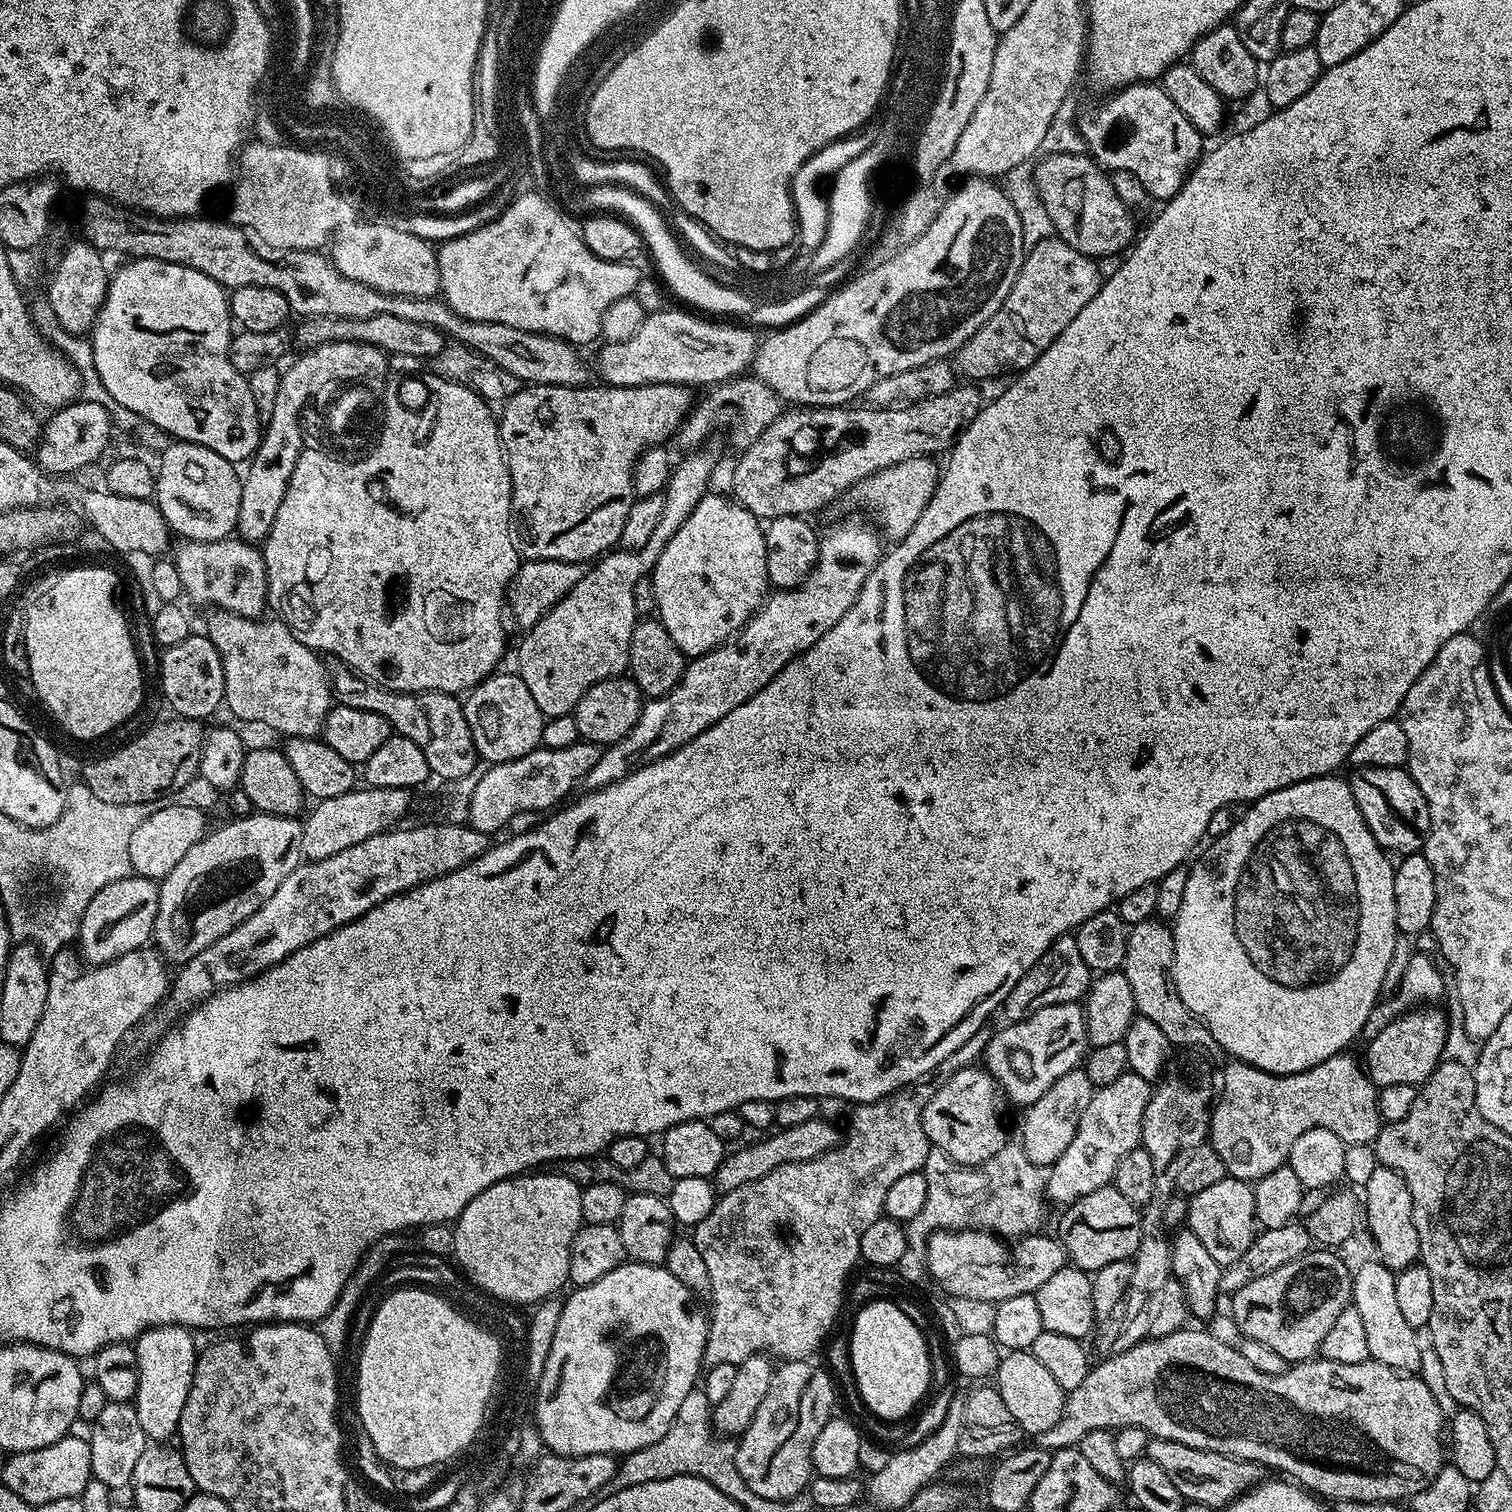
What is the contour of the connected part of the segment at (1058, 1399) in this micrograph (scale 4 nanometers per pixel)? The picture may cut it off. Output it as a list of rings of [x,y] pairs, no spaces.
[[[1031,1350],[1008,1352],[1001,1355],[1000,1364],[994,1373],[994,1387],[1002,1394],[1002,1402],[1014,1414],[1014,1422],[1018,1422],[1021,1433],[1039,1434],[1050,1430],[1058,1418],[1062,1418],[1066,1394],[1058,1381],[1038,1363]]]

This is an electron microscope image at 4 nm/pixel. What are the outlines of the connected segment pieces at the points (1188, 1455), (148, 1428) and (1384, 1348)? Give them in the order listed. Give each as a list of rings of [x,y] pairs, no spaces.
[[[1154,1438],[1149,1439],[1146,1456],[1154,1462],[1160,1460],[1158,1466],[1162,1466],[1166,1474],[1172,1472],[1170,1479],[1174,1486],[1178,1486],[1185,1501],[1205,1504],[1214,1510],[1227,1509],[1237,1496],[1261,1479],[1262,1468],[1259,1464],[1251,1464],[1249,1460],[1236,1460],[1226,1454],[1207,1452],[1194,1446],[1182,1446],[1182,1442],[1157,1444]]]
[[[163,1324],[157,1328],[148,1328],[134,1341],[138,1370],[134,1407],[138,1422],[149,1441],[168,1442],[177,1435],[182,1406],[186,1406],[186,1394],[190,1394],[198,1355],[196,1340],[192,1336],[195,1335],[181,1324]]]
[[[1379,1258],[1364,1260],[1352,1272],[1351,1307],[1362,1314],[1366,1330],[1366,1346],[1371,1359],[1382,1362],[1401,1374],[1416,1374],[1420,1370],[1420,1342],[1417,1329],[1411,1328],[1397,1305],[1395,1282],[1397,1273],[1387,1268]]]

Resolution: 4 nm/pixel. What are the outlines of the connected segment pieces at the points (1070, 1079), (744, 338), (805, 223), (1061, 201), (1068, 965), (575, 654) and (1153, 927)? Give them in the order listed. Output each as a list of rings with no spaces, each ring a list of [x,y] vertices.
[[[1075,1068],[1060,1076],[1042,1096],[1025,1111],[1020,1145],[1027,1161],[1035,1169],[1048,1168],[1065,1153],[1081,1122],[1081,1114],[1091,1107],[1094,1085],[1082,1068]]]
[[[650,312],[645,315],[642,326],[626,342],[601,343],[600,353],[594,362],[595,375],[600,375],[605,385],[614,388],[633,388],[643,384],[682,384],[685,386],[697,386],[706,384],[713,386],[739,377],[741,373],[751,365],[756,358],[758,336],[755,336],[748,328],[735,328],[732,322],[720,322],[724,324],[711,324],[711,319],[700,314],[686,312]]]
[[[857,130],[851,136],[843,136],[841,140],[834,140],[824,148],[819,148],[798,170],[792,182],[792,203],[798,225],[798,244],[805,248],[805,253],[815,252],[826,234],[830,181],[844,169],[846,162],[858,158],[858,154],[862,154],[862,150],[874,142],[873,137],[868,137],[866,133],[867,131]]]
[[[1053,152],[1045,155],[1045,160],[1034,168],[1037,190],[1050,214],[1055,235],[1074,246],[1074,250],[1093,258],[1123,253],[1137,239],[1136,220],[1124,205],[1123,198],[1116,193],[1113,177],[1091,155],[1080,155],[1076,152]]]
[[[1075,935],[1059,936],[1050,946],[1050,950],[1046,950],[1046,954],[1042,954],[1042,958],[1038,958],[1038,962],[1030,966],[1026,974],[1022,974],[1014,990],[1010,990],[1002,1005],[1004,1020],[1024,1020],[1046,1006],[1083,1001],[1093,979],[1094,973],[1082,958]]]
[[[689,451],[685,455],[688,457],[673,467],[672,477],[663,493],[662,518],[654,534],[650,534],[650,542],[635,550],[616,550],[599,557],[585,571],[582,582],[578,582],[574,590],[559,600],[534,627],[523,633],[524,641],[516,652],[516,660],[520,663],[518,675],[522,682],[526,682],[544,717],[575,713],[577,702],[590,686],[619,676],[627,669],[630,634],[638,619],[634,588],[640,578],[654,570],[662,550],[666,550],[666,542],[670,542],[670,538],[678,534],[678,526],[694,514],[694,506],[709,495],[708,483],[712,480],[716,460],[704,451]]]
[[[1153,918],[1146,922],[1131,925],[1127,933],[1128,945],[1125,948],[1125,958],[1122,971],[1126,982],[1130,982],[1130,990],[1134,990],[1134,1002],[1139,1015],[1150,1018],[1162,1034],[1166,1034],[1169,1045],[1180,1048],[1197,1048],[1200,1052],[1210,1055],[1221,1055],[1222,1049],[1214,1037],[1208,1033],[1208,1028],[1199,1016],[1182,1002],[1176,993],[1176,983],[1172,981],[1172,967],[1176,943],[1172,937],[1172,928],[1165,921]]]

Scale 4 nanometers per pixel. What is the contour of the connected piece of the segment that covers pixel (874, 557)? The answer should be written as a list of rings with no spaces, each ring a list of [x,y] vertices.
[[[844,524],[841,528],[830,529],[825,536],[823,533],[819,537],[820,549],[812,573],[797,588],[773,591],[739,632],[723,644],[711,648],[706,654],[695,657],[685,667],[684,676],[678,686],[674,686],[674,690],[670,690],[665,696],[649,699],[640,712],[638,722],[634,722],[634,730],[630,730],[630,734],[626,734],[619,742],[609,744],[601,751],[598,762],[594,762],[594,770],[590,770],[590,774],[586,774],[582,781],[583,787],[587,791],[597,792],[599,788],[617,784],[634,770],[686,746],[694,738],[698,738],[702,730],[714,726],[718,718],[726,718],[726,714],[730,714],[734,706],[742,706],[742,702],[754,698],[758,690],[765,688],[795,656],[803,656],[806,650],[810,650],[814,642],[818,642],[818,638],[822,638],[822,634],[826,634],[826,630],[834,627],[842,614],[846,614],[846,610],[854,606],[862,586],[880,564],[880,540],[882,541],[881,533],[875,527],[863,528],[860,524]]]

